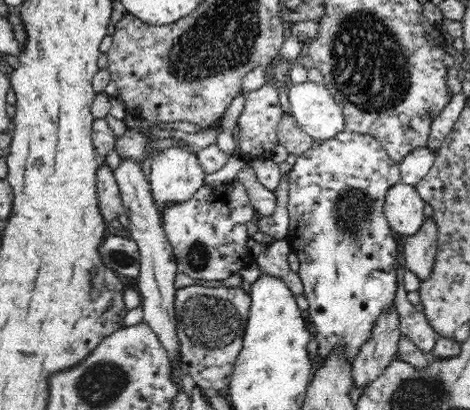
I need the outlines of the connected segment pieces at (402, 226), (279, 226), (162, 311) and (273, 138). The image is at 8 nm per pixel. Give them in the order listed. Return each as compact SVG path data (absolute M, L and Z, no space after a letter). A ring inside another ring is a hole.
M398 182L384 200L384 213L390 229L402 238L415 236L426 222L423 198L414 186Z
M290 172L281 175L279 187L274 192L277 198L276 211L258 222L259 230L277 240L285 239L289 230L288 176Z
M124 157L119 161L114 170L114 176L120 187L120 196L123 202L123 213L130 221L130 231L127 237L137 243L141 253L141 268L138 276L138 290L140 290L141 307L143 308L143 320L151 326L157 334L162 347L167 351L170 360L177 368L178 348L180 343L176 336L175 298L176 288L174 280L177 274L177 262L173 254L171 243L163 228L161 212L156 207L152 189L148 183L148 171L145 165L140 165L132 157Z
M267 82L257 90L247 92L244 109L237 124L241 128L240 151L247 160L254 157L270 159L278 140L278 124L284 116L279 90Z

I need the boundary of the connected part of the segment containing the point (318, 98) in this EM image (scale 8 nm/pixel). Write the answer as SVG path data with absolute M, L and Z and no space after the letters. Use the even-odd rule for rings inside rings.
M322 82L293 83L288 96L291 114L315 141L331 139L345 131L344 113Z

